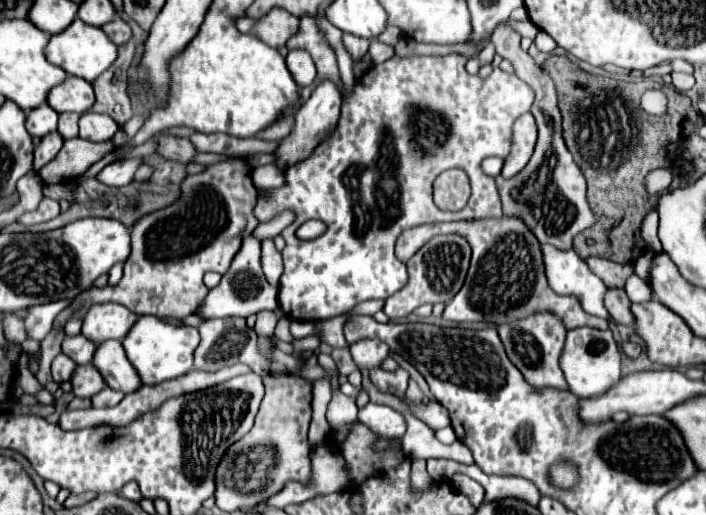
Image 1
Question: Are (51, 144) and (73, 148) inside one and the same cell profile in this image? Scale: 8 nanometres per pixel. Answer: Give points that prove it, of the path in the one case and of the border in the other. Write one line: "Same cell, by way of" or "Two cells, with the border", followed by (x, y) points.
Two cells, with the border (38, 172), (44, 168), (44, 165), (50, 164), (54, 157), (58, 156), (65, 140)

